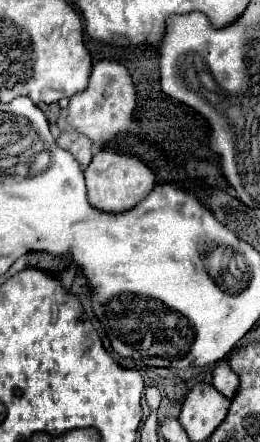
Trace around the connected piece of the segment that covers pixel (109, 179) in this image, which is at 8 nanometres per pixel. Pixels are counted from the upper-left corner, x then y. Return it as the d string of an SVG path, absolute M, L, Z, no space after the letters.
M101 151L93 157L89 167L85 169L85 185L87 185L87 199L91 205L105 213L123 213L133 209L151 189L155 187L153 171L131 155L121 155L115 151Z

